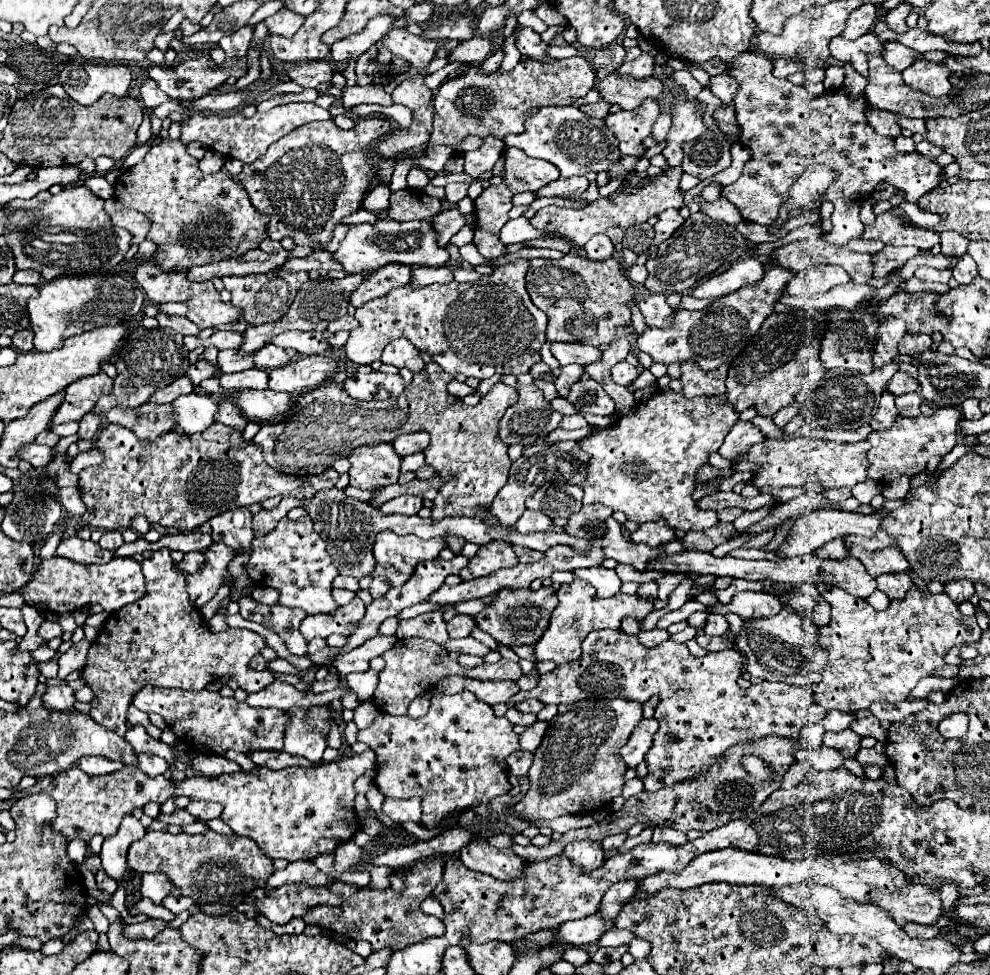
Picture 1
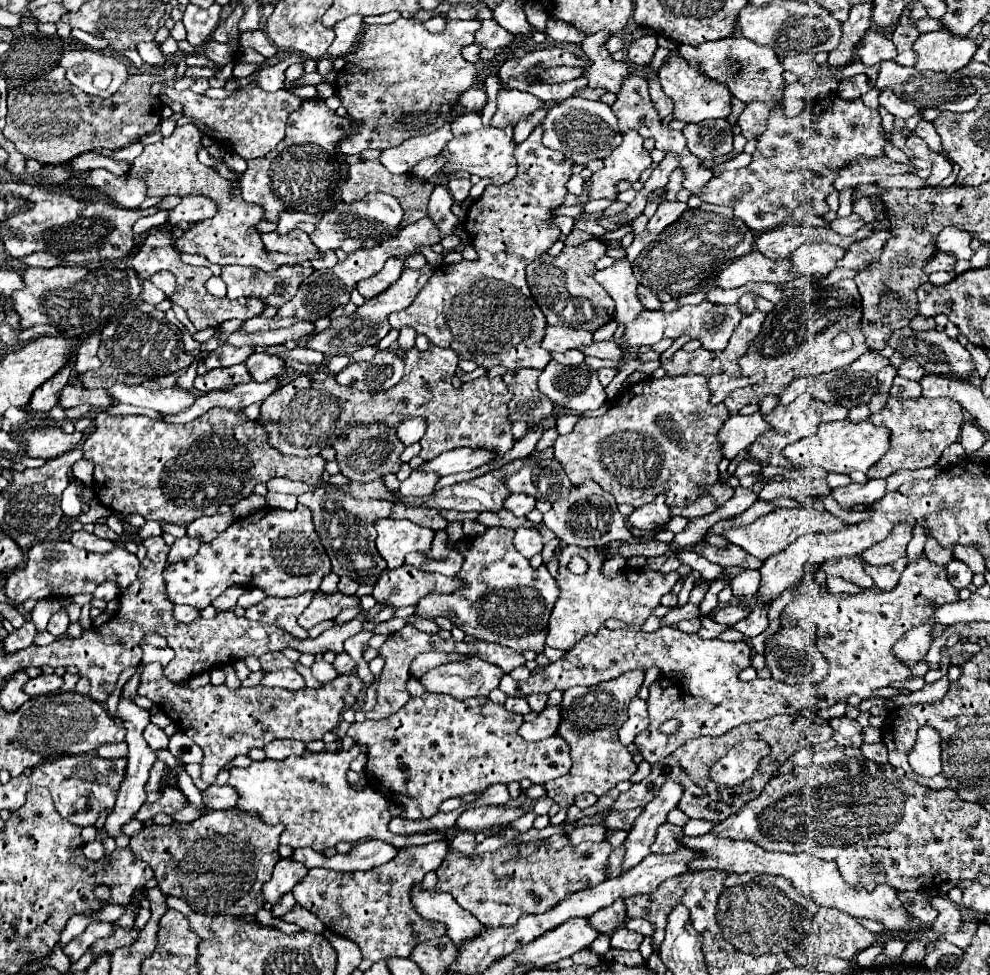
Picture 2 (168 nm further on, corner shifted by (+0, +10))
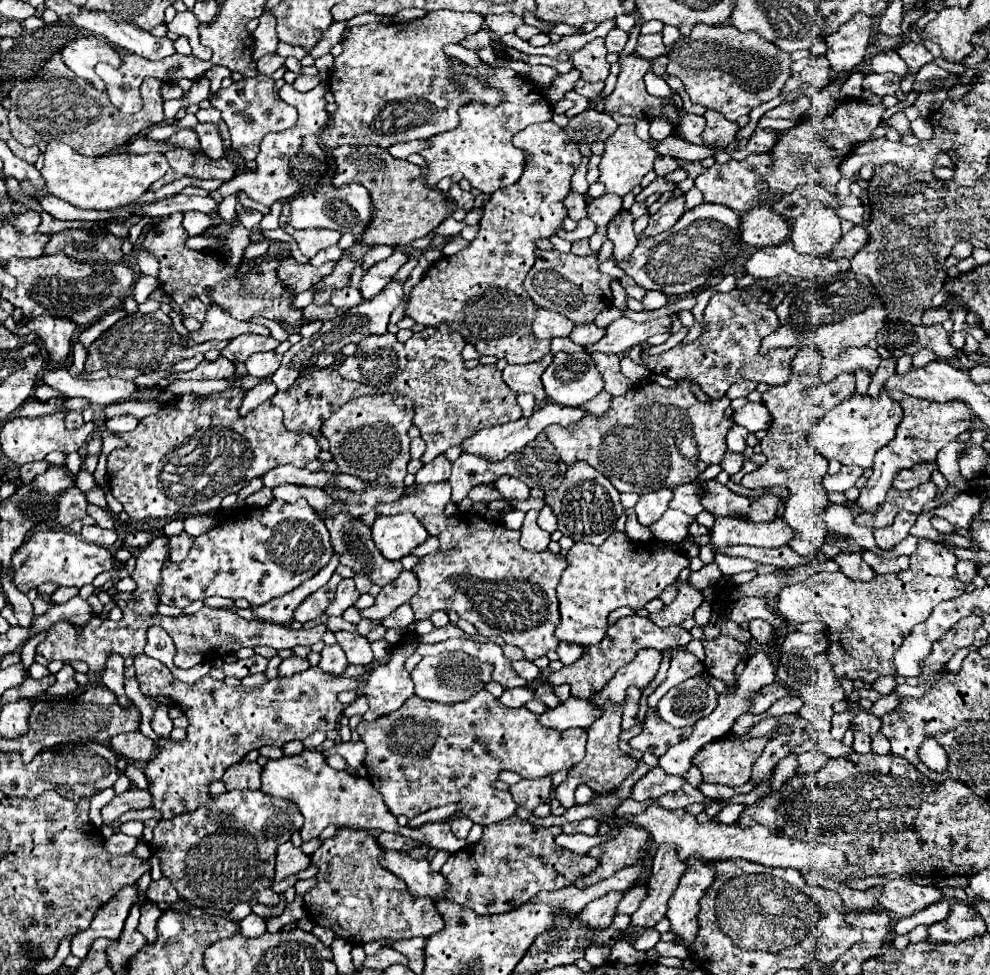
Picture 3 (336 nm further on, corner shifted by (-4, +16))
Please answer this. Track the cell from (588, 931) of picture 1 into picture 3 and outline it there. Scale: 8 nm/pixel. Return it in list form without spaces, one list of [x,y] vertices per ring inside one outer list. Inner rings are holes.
[[[633,886],[633,888],[629,888],[629,892],[625,892],[625,896],[617,904],[617,914],[631,916],[639,908],[639,904],[641,904],[643,898],[645,898],[645,886]]]

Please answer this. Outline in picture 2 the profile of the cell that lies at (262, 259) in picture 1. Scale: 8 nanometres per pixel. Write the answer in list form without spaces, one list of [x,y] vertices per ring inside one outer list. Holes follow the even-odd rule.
[[[295,228],[287,234],[279,234],[279,232],[271,232],[271,234],[263,234],[263,244],[269,252],[289,252],[289,254],[317,254],[317,246],[313,246],[311,238]]]

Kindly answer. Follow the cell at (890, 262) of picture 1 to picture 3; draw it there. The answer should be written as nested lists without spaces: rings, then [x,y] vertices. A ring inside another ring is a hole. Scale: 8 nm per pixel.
[[[855,226],[851,232],[843,234],[841,244],[837,244],[837,248],[833,250],[833,258],[847,258],[851,260],[865,244],[869,242],[869,232],[865,226]]]

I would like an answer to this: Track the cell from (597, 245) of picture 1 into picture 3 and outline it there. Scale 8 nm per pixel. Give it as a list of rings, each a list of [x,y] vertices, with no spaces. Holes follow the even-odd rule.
[[[569,192],[569,196],[565,198],[565,206],[567,206],[569,218],[573,218],[575,222],[587,218],[587,202],[585,202],[585,196],[581,196],[577,192]]]

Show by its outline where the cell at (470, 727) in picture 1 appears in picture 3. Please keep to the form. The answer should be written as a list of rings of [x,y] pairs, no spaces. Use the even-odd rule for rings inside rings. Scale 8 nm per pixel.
[[[481,690],[467,702],[459,704],[441,704],[433,700],[423,700],[419,696],[411,696],[397,712],[391,712],[389,716],[383,716],[373,722],[361,720],[355,730],[367,746],[367,776],[373,782],[373,786],[383,794],[383,800],[393,816],[415,818],[431,808],[459,802],[461,812],[481,826],[505,820],[517,810],[517,804],[513,802],[509,792],[493,788],[493,782],[503,770],[517,772],[519,776],[525,776],[529,780],[551,776],[555,772],[569,770],[577,762],[581,762],[585,756],[587,742],[583,728],[571,728],[565,732],[549,730],[537,724],[537,716],[527,708],[507,708],[487,690]]]

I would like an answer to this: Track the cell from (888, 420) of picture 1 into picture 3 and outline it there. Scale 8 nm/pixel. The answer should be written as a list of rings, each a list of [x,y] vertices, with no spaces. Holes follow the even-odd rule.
[[[895,358],[891,360],[881,360],[879,368],[875,370],[873,378],[871,378],[871,386],[869,386],[869,396],[877,398],[885,386],[885,382],[895,374]]]

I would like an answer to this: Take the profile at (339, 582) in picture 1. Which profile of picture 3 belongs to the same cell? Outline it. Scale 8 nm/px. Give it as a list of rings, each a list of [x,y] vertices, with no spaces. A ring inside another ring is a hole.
[[[343,578],[339,588],[337,588],[337,594],[335,594],[335,600],[333,604],[325,610],[327,616],[341,616],[343,610],[347,610],[349,606],[353,606],[359,598],[359,592],[355,590],[355,582],[353,578]]]

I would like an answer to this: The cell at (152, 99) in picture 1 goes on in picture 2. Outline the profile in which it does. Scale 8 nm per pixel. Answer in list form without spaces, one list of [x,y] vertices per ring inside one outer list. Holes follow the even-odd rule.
[[[241,86],[233,96],[223,100],[211,100],[203,94],[195,94],[191,90],[177,92],[175,88],[163,88],[163,94],[175,102],[183,104],[182,113],[187,118],[195,118],[205,122],[209,128],[215,130],[217,142],[223,148],[233,148],[245,160],[259,158],[269,154],[283,138],[285,138],[285,124],[287,116],[299,108],[301,98],[293,96],[287,90],[265,92],[259,86]]]

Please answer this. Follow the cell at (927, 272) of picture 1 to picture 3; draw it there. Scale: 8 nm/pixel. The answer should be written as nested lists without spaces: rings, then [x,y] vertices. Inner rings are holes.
[[[961,240],[961,242],[957,242],[955,246],[953,246],[953,250],[951,250],[951,254],[947,256],[947,260],[945,260],[945,268],[951,268],[951,266],[955,266],[959,260],[963,260],[963,258],[967,258],[969,254],[971,254],[971,250],[973,250],[973,246],[969,244],[969,240]]]

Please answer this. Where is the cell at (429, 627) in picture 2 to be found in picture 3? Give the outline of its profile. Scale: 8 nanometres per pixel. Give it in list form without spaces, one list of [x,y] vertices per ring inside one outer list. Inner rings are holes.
[[[405,604],[405,606],[397,608],[395,612],[391,612],[391,614],[385,618],[385,622],[383,622],[385,628],[395,628],[395,630],[409,628],[411,624],[413,624],[413,610],[411,610],[409,604]]]

